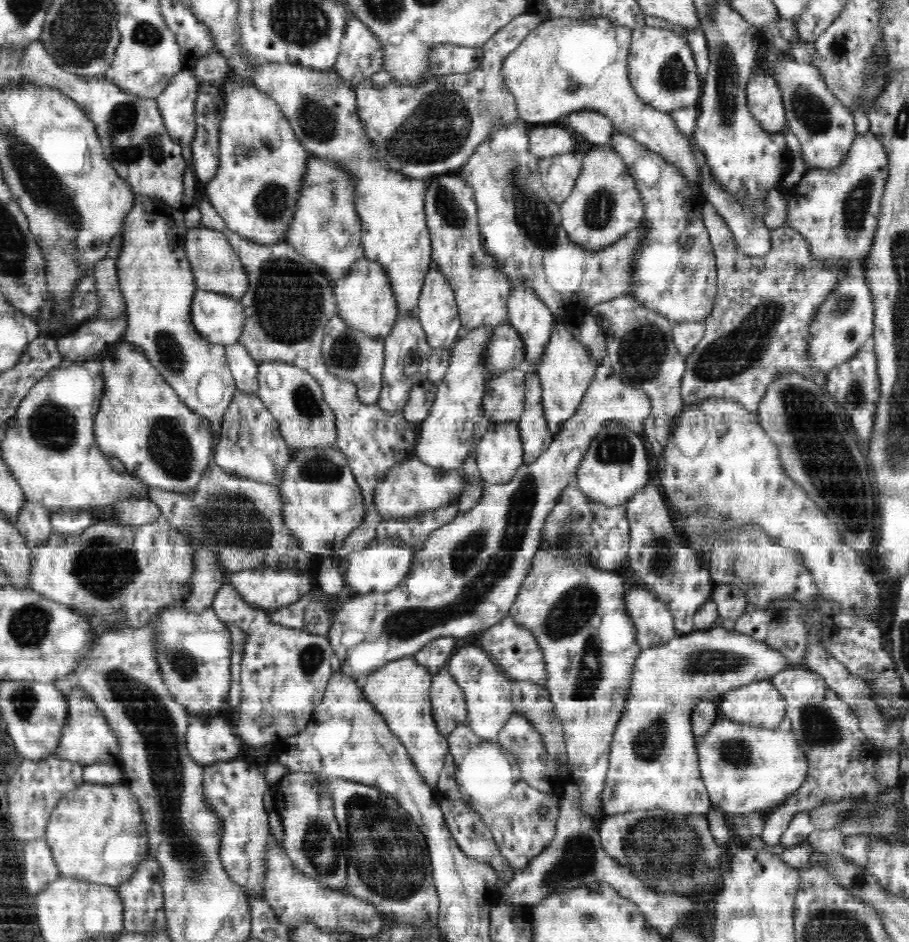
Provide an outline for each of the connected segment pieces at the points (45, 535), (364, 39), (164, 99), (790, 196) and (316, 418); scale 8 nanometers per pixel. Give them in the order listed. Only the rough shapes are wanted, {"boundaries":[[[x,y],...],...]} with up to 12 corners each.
{"boundaries":[[[27,502],[14,521],[29,549],[52,534],[51,514]],[[348,20],[334,69],[354,90],[383,69],[380,38]],[[178,71],[155,98],[165,131],[191,146],[201,82]],[[857,134],[844,166],[807,171],[784,223],[814,260],[864,264],[888,157]],[[258,365],[257,395],[294,450],[333,448],[336,417],[307,370]]]}

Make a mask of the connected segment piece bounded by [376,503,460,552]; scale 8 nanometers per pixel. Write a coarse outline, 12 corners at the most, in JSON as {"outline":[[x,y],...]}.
{"outline":[[453,503],[413,517],[386,519],[376,530],[416,552],[433,530],[459,514]]}

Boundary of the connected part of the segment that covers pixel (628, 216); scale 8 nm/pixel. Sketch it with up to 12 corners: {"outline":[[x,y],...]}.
{"outline":[[620,154],[583,156],[559,205],[568,238],[603,249],[642,226]]}

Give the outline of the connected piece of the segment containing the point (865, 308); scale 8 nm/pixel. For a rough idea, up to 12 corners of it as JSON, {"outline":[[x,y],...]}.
{"outline":[[864,276],[837,281],[816,310],[813,375],[848,362],[873,336]]}

